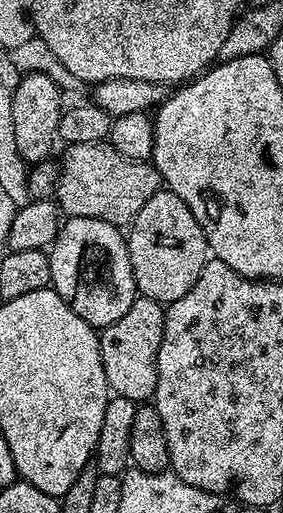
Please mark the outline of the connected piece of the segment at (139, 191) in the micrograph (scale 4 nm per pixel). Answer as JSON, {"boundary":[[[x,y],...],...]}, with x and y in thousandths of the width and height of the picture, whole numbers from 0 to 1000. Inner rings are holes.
{"boundary":[[[378,275],[272,279],[219,294],[223,314],[205,316],[208,353],[187,384],[237,423],[357,427],[389,439],[449,442],[484,411],[569,366],[562,337],[530,314],[442,310]]]}

